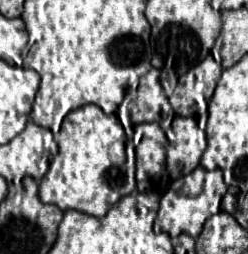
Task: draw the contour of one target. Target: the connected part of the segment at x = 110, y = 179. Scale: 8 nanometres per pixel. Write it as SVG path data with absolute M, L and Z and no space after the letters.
M85 105L71 111L54 136L58 153L53 157L49 171L39 183L39 199L53 203L61 211L75 209L93 217L103 217L111 205L135 191L135 181L127 179L123 159L113 155L113 147L125 143L125 131L117 115L105 115L97 105Z

